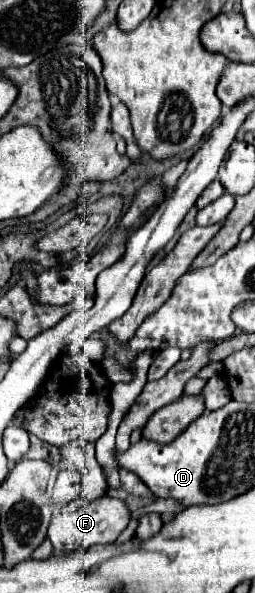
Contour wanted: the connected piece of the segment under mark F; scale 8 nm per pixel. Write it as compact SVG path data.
M104 494L104 496L100 496L92 502L84 502L78 496L68 506L64 506L64 508L60 508L52 514L52 522L50 522L50 528L48 528L48 538L54 546L54 550L58 550L58 552L84 550L84 548L94 546L94 544L114 542L126 530L128 522L130 522L130 510L128 510L126 500L110 496L110 506L108 506L108 494Z

